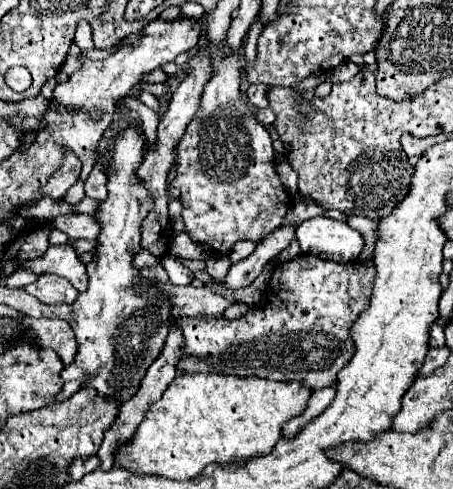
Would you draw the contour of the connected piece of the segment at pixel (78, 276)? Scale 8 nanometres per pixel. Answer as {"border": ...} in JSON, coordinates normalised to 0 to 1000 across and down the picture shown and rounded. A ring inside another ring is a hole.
{"border":[[[150,497],[106,505],[106,513],[93,526],[66,534],[35,534],[35,542],[44,542],[44,550],[75,558],[119,558],[146,566],[177,599],[190,595],[190,579],[194,579],[190,542],[172,530],[159,501]]]}

